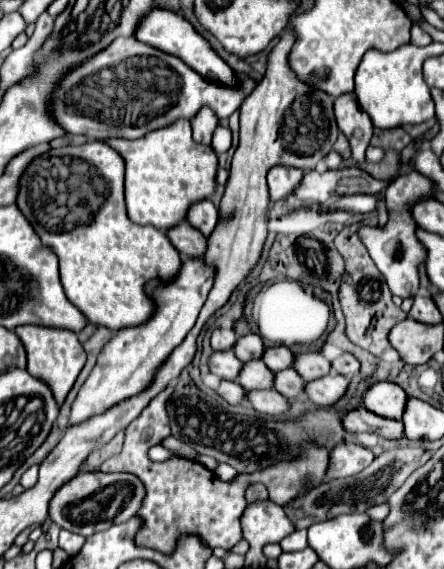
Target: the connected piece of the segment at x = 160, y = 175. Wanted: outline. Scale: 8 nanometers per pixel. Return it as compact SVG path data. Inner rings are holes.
M178 120L172 128L148 132L140 140L106 140L122 152L126 160L126 210L136 224L150 224L162 232L186 220L192 204L210 200L216 192L218 156L212 146L200 146L192 140L188 120Z

